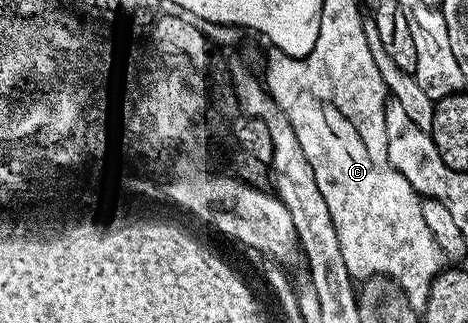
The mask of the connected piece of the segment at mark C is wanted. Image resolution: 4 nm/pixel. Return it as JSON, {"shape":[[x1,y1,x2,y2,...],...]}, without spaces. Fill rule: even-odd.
{"shape":[[364,24,358,27,358,31,342,31,342,27,318,27,316,45,312,53,308,53,303,59,292,57,284,53,279,47,270,47,266,55,266,77,264,73,264,84,267,91,280,105,280,109,287,114,288,121,291,122,292,129,295,130,296,138,300,141,300,148,304,149,304,156,308,157,308,162,312,165,312,170,316,175,316,183,320,193,323,194,324,201,327,202,328,210,331,213,332,221,335,223,336,235,340,241,340,250,344,255,344,262,348,267,348,273,354,281,365,281,373,276,389,276,395,280,399,287,409,289,413,285,414,279,423,279,426,285,433,283,434,278,444,270,444,256,440,245,436,243,432,230,424,223,424,216,421,212,422,199,417,191,412,189,412,185,393,167,388,157,388,133,386,132,386,105,387,100,381,99,381,95,387,94,384,81,380,77,380,69,376,69,376,61,372,61,372,49,368,49,368,41,364,37],[294,79,298,82,298,87,302,91,351,91,354,95,294,95]]}

